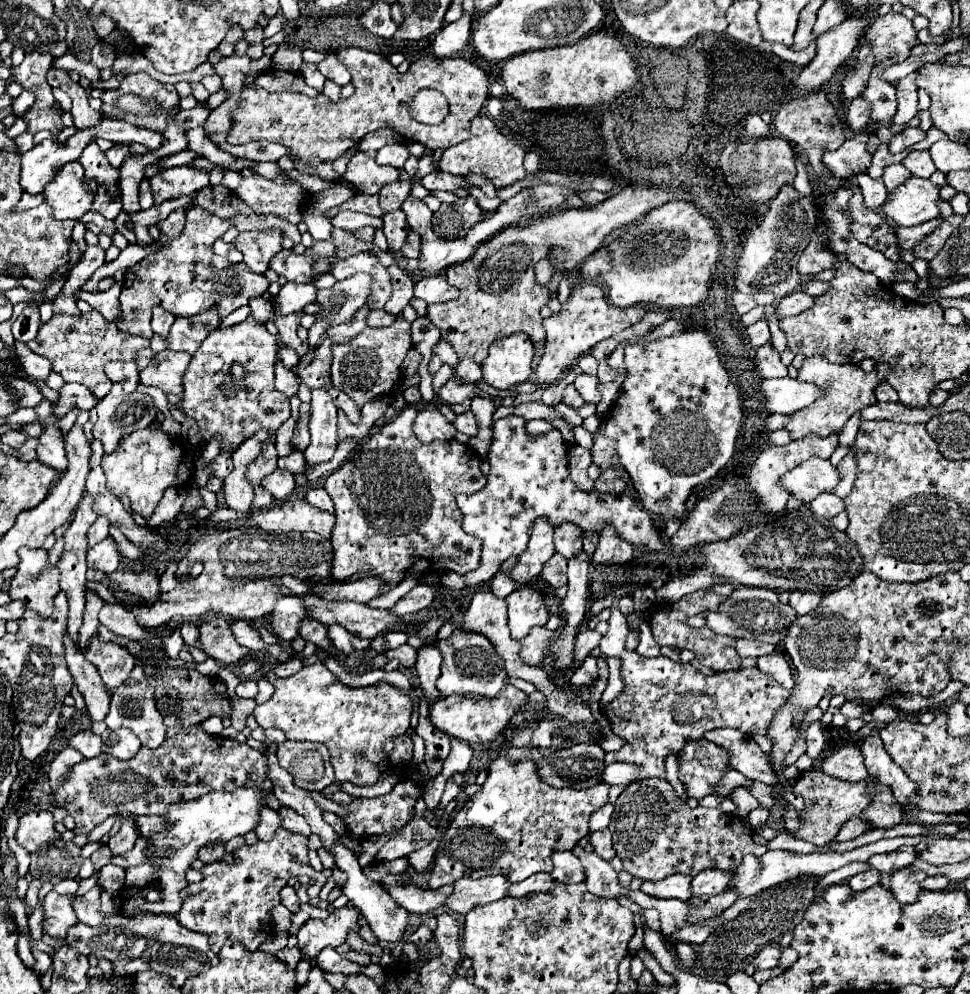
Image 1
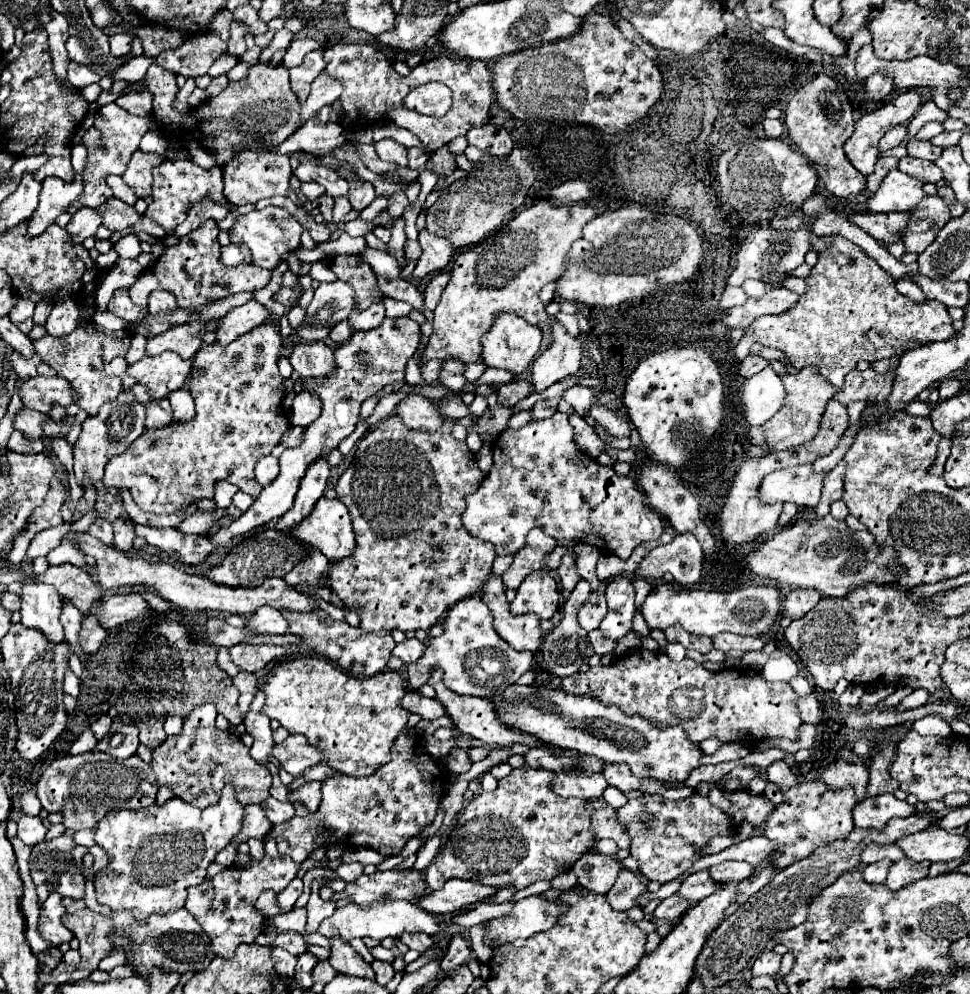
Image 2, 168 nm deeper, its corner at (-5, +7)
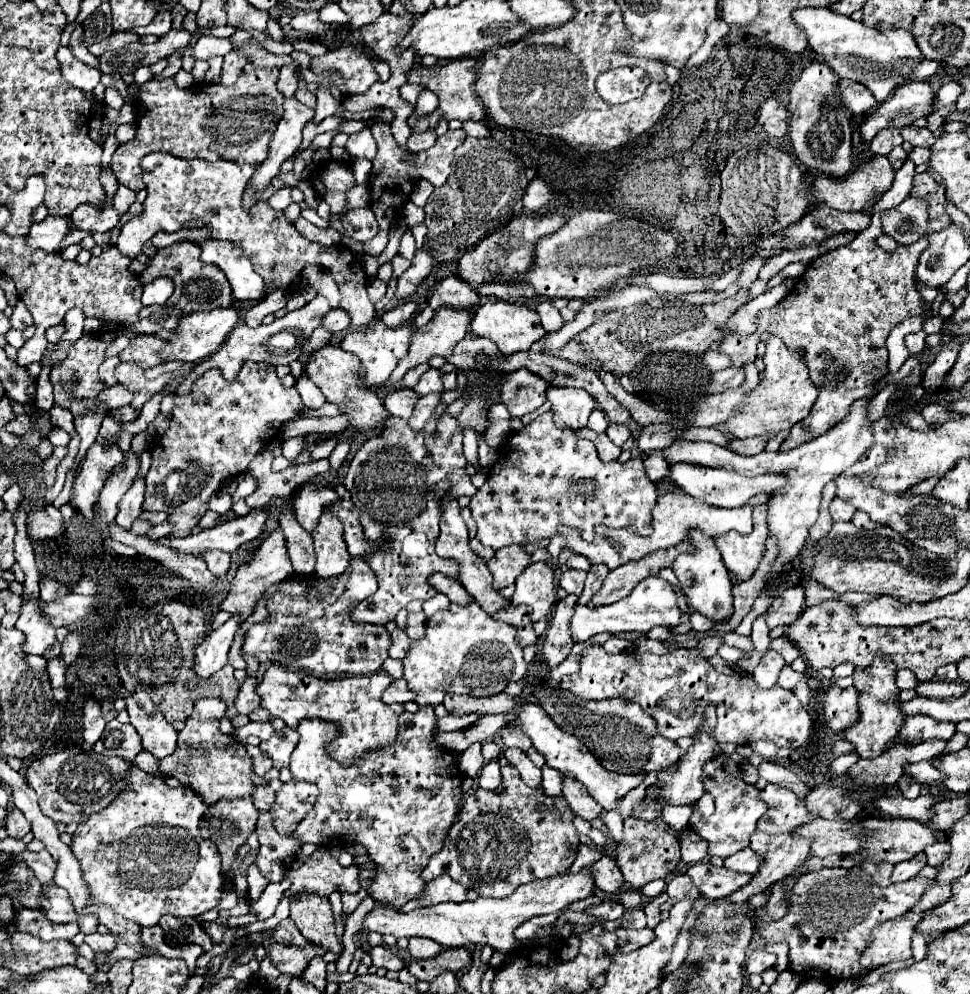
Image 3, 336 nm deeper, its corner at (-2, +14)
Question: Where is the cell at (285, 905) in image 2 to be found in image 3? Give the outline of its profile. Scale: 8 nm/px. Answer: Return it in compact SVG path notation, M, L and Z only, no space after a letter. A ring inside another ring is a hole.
M287 880L267 884L267 888L261 894L261 898L255 904L251 904L251 914L255 914L257 920L271 918L275 908L277 908L277 904L279 904L279 900L283 898L285 890L287 890Z

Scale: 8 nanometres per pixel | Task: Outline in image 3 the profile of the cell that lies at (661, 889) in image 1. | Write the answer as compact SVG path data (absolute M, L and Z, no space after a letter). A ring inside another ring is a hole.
M707 862L693 864L687 870L687 876L691 876L695 886L699 886L699 890L703 892L703 896L711 900L733 894L735 890L749 884L753 878L753 874L741 874L727 868L713 868Z

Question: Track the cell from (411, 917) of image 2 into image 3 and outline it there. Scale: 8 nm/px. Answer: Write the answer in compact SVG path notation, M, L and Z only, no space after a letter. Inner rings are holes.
M581 868L577 874L559 874L543 880L533 880L529 884L519 886L511 896L507 898L477 898L475 902L447 902L437 904L429 908L419 908L409 914L403 914L399 910L393 910L391 906L377 904L367 918L363 920L363 930L367 932L379 932L379 934L393 934L395 938L431 938L439 942L443 948L457 948L457 946L491 946L493 950L499 950L501 954L507 954L515 948L513 930L523 924L525 920L541 914L559 912L561 908L583 900L593 894L595 880L591 878L589 868Z

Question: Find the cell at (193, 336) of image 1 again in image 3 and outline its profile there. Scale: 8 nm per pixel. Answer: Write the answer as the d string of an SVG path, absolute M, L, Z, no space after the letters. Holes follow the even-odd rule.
M151 334L137 336L129 342L129 346L123 352L119 352L119 360L121 362L135 362L141 368L153 368L157 364L163 364L157 358L157 350L163 346L163 342L165 340L151 336Z

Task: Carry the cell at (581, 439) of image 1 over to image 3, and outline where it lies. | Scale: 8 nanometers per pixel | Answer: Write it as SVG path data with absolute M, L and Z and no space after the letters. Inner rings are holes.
M651 450L651 452L643 452L645 454L645 472L647 476L659 484L667 478L667 472L669 472L669 464L663 462L663 458L659 456L657 450Z

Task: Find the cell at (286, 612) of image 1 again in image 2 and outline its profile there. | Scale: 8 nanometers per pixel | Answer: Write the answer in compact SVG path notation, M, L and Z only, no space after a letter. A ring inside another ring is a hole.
M264 605L262 609L258 609L256 613L252 613L252 617L248 617L246 629L250 629L252 633L288 633L288 621L284 619L282 611Z

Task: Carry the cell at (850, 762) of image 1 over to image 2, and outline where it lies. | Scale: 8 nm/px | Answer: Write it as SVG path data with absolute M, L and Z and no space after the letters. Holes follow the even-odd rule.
M836 761L834 765L830 765L822 777L824 783L828 783L830 787L842 787L842 785L852 785L856 791L858 801L864 799L866 795L866 785L868 785L868 767L862 763L844 763L844 761Z

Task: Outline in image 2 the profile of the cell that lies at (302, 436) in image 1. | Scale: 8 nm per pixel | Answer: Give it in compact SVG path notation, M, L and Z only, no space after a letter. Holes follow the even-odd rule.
M290 425L290 429L288 429L286 435L282 437L282 445L284 445L284 447L300 447L302 441L304 441L304 431L306 431L306 427Z

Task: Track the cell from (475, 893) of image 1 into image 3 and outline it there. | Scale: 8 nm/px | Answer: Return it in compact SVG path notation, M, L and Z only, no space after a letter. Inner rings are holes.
M443 876L443 878L429 882L427 888L423 890L423 894L419 894L419 898L413 898L411 902L407 902L401 908L401 912L411 912L411 910L417 910L417 908L441 904L441 902L463 902L465 894L467 894L465 886Z

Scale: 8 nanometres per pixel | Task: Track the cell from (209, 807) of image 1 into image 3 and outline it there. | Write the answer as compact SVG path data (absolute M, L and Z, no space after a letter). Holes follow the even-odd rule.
M131 766L131 768L127 770L127 774L123 776L123 782L125 782L125 788L115 796L115 800L113 800L107 808L103 808L103 810L99 810L99 812L93 812L93 814L91 814L85 822L81 822L81 824L77 826L77 830L73 832L71 850L73 850L75 858L77 858L79 864L81 864L83 880L85 880L85 886L87 886L87 890L89 890L89 902L87 902L87 904L89 904L89 906L93 906L93 904L107 904L107 906L113 908L115 914L119 914L119 916L123 916L123 918L131 918L131 920L139 922L139 924L145 926L145 928L155 926L155 924L159 922L159 918L165 916L165 914L173 914L173 916L193 916L193 918L195 918L195 916L199 916L199 914L203 914L203 912L207 912L207 910L211 910L211 908L217 908L217 904L219 904L219 900L221 900L223 882L225 882L225 878L223 878L223 874L221 874L221 870L219 870L219 852L215 850L213 842L207 842L207 840L201 840L201 838L199 838L199 826L197 826L197 824L201 822L203 810L207 810L207 804L205 804L191 788L185 788L185 786L171 788L171 786L167 786L161 778L155 778L155 776L143 772L143 770L137 768L137 766Z

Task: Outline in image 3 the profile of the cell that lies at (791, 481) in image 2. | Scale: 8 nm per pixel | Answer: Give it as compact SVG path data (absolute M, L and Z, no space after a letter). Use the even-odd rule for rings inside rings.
M679 462L669 468L669 478L673 480L675 486L679 486L683 492L691 494L693 498L699 498L711 506L719 508L739 508L745 502L749 502L757 494L773 494L775 490L785 486L783 474L761 474L761 476L741 476L733 470L725 468L711 468L711 466L699 466L699 464L689 464L689 462Z

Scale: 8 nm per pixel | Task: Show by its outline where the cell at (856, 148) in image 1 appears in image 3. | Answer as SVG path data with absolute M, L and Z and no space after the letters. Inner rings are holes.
M909 82L893 90L893 94L871 114L863 126L861 136L871 142L873 136L883 128L905 128L917 118L927 118L933 114L935 92L929 82Z

